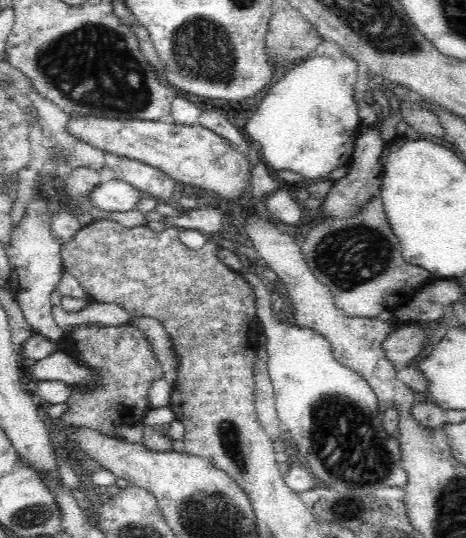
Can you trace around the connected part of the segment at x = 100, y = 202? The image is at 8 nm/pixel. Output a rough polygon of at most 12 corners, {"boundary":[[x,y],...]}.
{"boundary":[[116,178],[90,192],[97,210],[127,213],[146,194]]}

